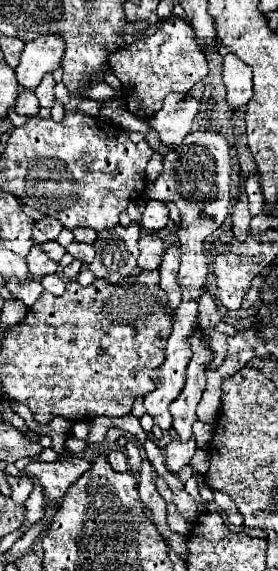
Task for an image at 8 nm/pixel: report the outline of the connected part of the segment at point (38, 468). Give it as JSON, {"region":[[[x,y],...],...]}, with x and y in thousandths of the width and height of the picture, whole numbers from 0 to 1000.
{"region":[[[248,799],[183,813],[162,809],[112,809],[97,813],[76,827],[83,834],[126,834],[155,855],[155,865],[176,876],[219,876],[227,865],[241,862],[241,855],[299,830],[327,820],[327,813],[299,802],[277,799]]]}

